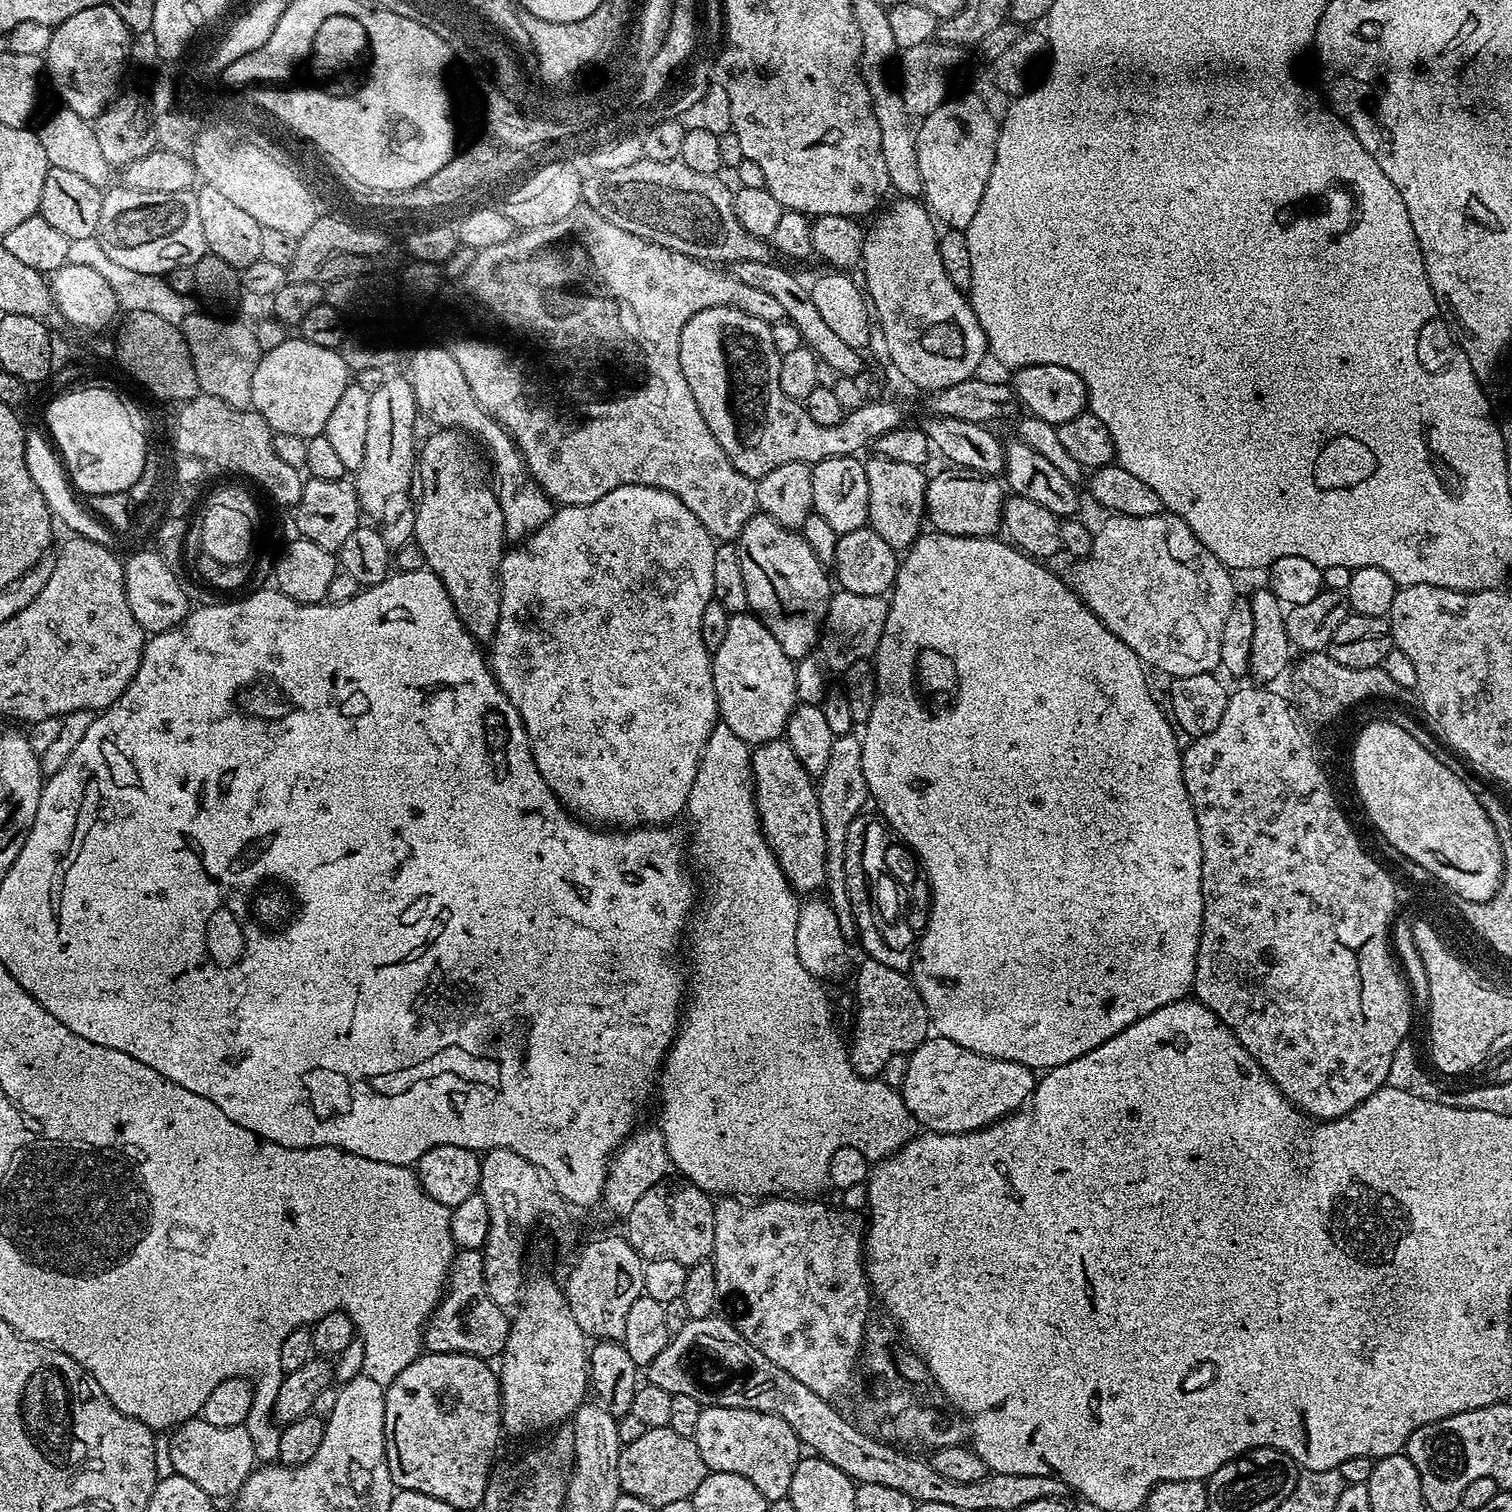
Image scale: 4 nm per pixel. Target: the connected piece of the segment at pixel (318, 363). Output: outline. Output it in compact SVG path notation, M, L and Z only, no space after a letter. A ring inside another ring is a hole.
M289 338L261 355L254 370L251 407L269 423L273 433L318 436L349 382L350 370L337 349Z

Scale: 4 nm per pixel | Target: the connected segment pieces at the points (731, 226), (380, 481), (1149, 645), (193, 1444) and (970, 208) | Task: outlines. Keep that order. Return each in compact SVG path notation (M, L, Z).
M641 159L638 162L631 163L630 166L623 167L620 170L611 170L608 174L601 174L589 180L584 181L584 192L582 195L583 203L589 204L594 210L598 210L598 214L602 214L602 218L606 218L606 222L614 222L614 226L618 226L622 230L626 230L630 234L634 234L643 240L653 240L658 246L669 248L675 252L686 254L695 260L703 260L717 266L731 266L738 262L768 262L773 259L774 252L770 247L767 239L755 236L747 232L742 226L742 222L738 222L738 214L734 212L734 192L730 187L720 181L719 175L707 176L706 174L698 174L695 170L690 170L690 166L686 166L680 159L671 160L670 162L654 162L653 160Z
M385 377L382 386L371 393L369 427L366 430L366 449L362 466L354 474L360 509L368 517L385 514L391 500L408 491L415 481L418 468L418 448L414 446L414 430L418 413L413 387L407 377Z
M1161 510L1158 515L1146 518L1119 514L1107 518L1109 520L1091 537L1088 557L1078 561L1072 573L1066 576L1072 591L1088 605L1113 636L1136 652L1149 669L1157 668L1165 672L1168 678L1193 676L1219 669L1222 630L1234 607L1233 573L1193 534L1181 516Z
M193 1418L179 1425L168 1440L175 1475L190 1478L190 1482L195 1482L200 1489L206 1490L206 1494L210 1497L235 1497L258 1464L256 1444L246 1429L244 1424L210 1426L210 1422L206 1422L203 1418Z
M971 94L952 99L945 99L915 129L918 174L922 174L923 203L933 217L948 228L967 230L978 214L994 166L998 120Z

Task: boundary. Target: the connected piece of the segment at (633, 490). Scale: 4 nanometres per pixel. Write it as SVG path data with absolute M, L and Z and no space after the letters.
M618 486L618 490L610 490L598 502L589 504L570 504L560 506L553 511L551 518L542 525L537 532L532 533L527 540L509 547L504 553L500 563L500 617L496 627L496 635L490 641L490 663L492 675L500 683L500 689L510 698L510 702L518 710L518 714L524 723L524 729L530 742L530 750L534 758L534 766L538 766L538 774L546 778L546 786L550 786L553 794L559 798L561 804L576 817L583 820L589 826L603 826L608 830L627 830L629 828L647 828L649 826L668 826L673 822L676 815L683 813L688 807L690 790L694 786L694 778L698 774L700 758L704 755L704 747L708 744L708 739L713 728L718 723L718 709L716 707L716 691L714 690L714 678L712 677L712 657L706 646L702 642L702 614L706 611L706 606L713 600L712 591L714 590L714 554L716 553L717 541L712 539L712 535L694 518L693 512L674 494L666 490L658 490L654 486Z

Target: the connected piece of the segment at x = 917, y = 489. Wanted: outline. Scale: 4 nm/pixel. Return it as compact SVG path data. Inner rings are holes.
M873 455L865 463L866 482L870 482L870 506L868 524L878 534L878 538L897 550L907 550L922 535L926 524L924 495L928 489L929 477L924 468L910 466L906 462L894 462L885 456Z

